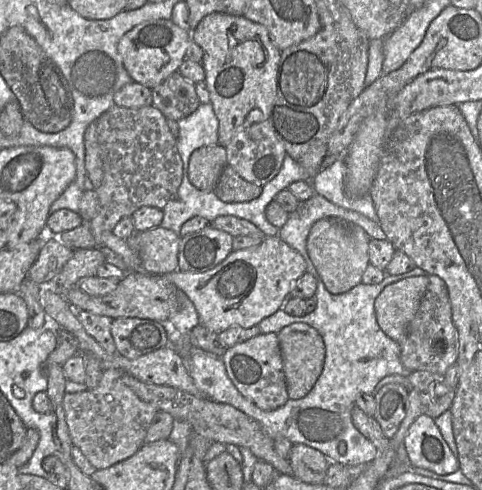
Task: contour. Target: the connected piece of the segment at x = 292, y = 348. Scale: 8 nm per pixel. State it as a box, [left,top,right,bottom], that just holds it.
[277,322,325,399]

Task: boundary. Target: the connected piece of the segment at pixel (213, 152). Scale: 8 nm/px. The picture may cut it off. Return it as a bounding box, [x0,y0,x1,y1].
[189,144,227,191]

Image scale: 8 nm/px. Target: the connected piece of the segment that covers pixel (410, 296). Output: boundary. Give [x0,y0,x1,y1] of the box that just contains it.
[374,276,428,344]

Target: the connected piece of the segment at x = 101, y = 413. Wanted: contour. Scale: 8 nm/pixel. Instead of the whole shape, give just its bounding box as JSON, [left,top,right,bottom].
[65,370,157,469]

